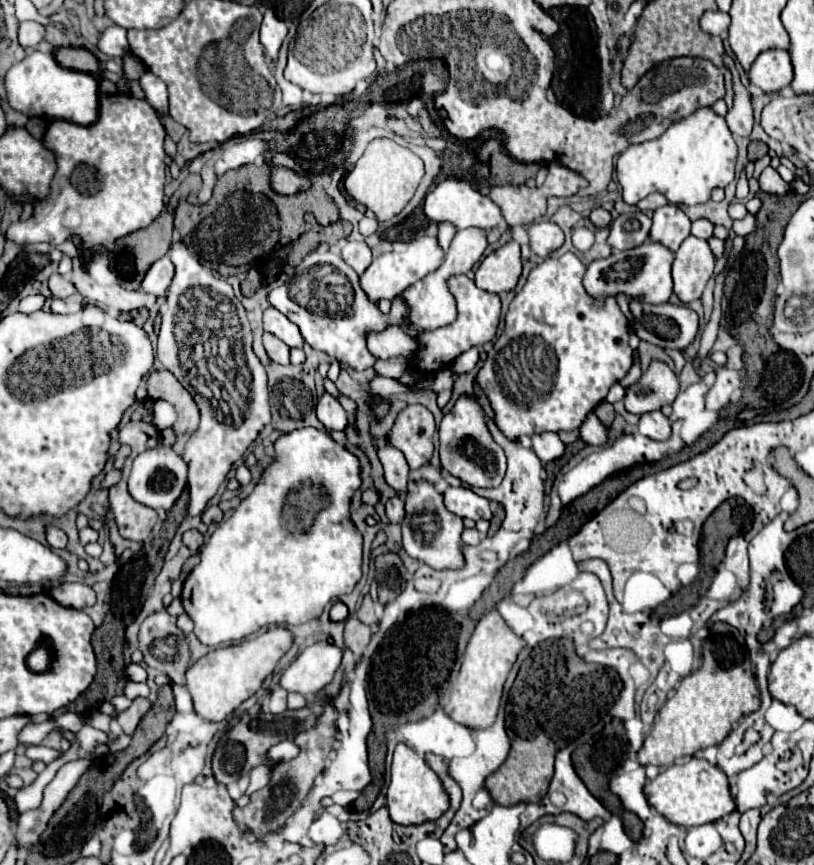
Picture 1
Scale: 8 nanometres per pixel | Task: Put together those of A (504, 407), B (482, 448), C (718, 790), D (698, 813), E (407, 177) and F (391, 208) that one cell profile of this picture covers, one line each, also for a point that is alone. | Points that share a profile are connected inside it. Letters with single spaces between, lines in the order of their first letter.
A
B
C D
E F

